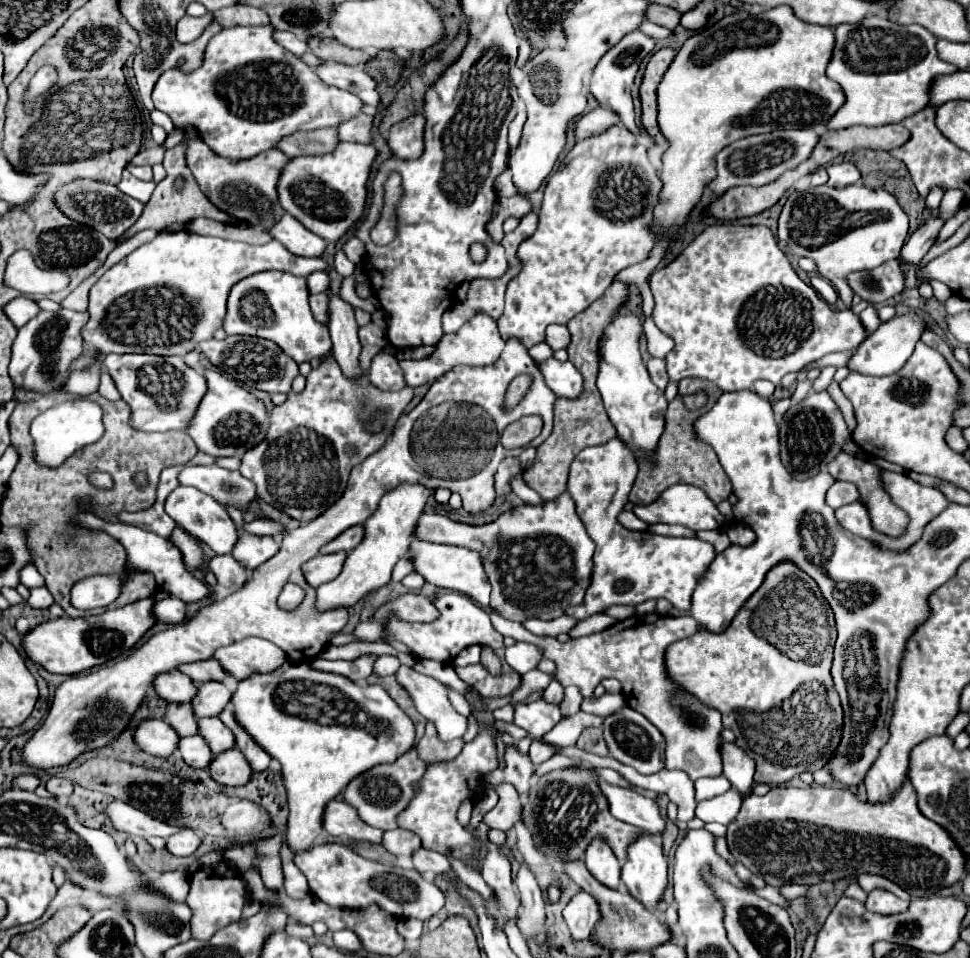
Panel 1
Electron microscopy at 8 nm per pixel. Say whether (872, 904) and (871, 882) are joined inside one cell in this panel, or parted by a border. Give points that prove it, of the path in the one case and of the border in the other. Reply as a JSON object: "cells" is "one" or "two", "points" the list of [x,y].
{"cells":"two","points":[[868,894],[871,893],[871,891],[882,889],[885,891],[890,891],[891,893],[894,893],[897,897],[899,897],[899,899],[909,902]]}

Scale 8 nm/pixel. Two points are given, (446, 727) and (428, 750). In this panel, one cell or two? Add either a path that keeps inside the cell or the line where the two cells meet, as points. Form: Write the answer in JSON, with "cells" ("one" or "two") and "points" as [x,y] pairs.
{"cells":"two","points":[[428,721],[432,721],[434,723],[438,736],[444,742],[451,742],[453,741],[453,739],[463,738]]}

